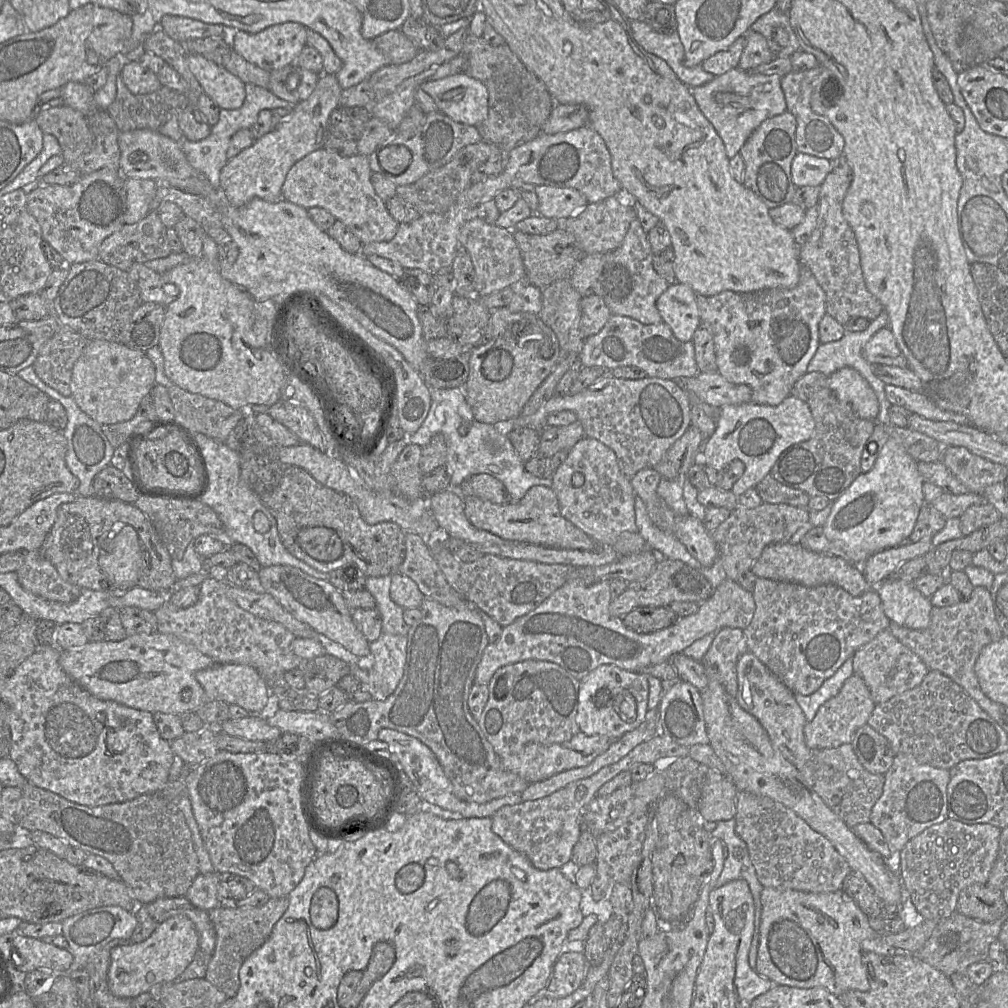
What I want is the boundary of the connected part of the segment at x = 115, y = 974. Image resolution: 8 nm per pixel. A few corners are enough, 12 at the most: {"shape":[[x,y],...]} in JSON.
{"shape":[[190,919],[115,946],[108,987],[134,998],[173,982],[199,949]]}

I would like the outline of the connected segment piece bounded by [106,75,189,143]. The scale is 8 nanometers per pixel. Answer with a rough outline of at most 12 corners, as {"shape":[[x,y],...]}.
{"shape":[[117,77],[106,110],[120,132],[149,129],[183,142],[186,94],[135,95]]}

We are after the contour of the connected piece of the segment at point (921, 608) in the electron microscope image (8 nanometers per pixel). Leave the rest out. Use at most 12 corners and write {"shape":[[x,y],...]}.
{"shape":[[893,576],[877,587],[886,616],[914,630],[930,625],[931,600]]}

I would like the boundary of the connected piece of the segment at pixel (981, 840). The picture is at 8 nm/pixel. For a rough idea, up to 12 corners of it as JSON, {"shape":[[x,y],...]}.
{"shape":[[947,818],[910,839],[894,870],[923,918],[985,884],[1001,829]]}

